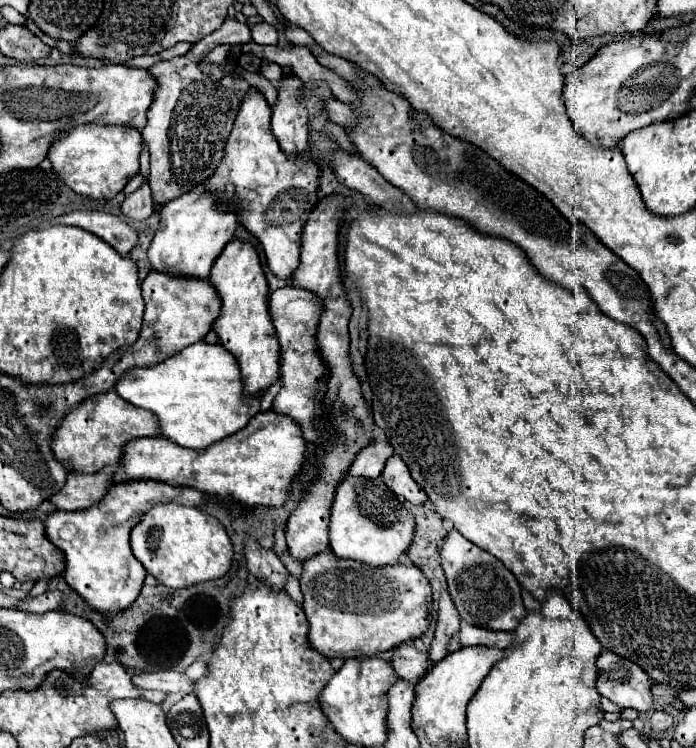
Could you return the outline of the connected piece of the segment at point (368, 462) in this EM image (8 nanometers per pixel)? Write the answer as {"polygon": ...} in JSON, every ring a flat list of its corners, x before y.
{"polygon":[[372,441,370,445,366,445,354,459,354,463,350,465,348,473,350,475,360,475,360,477,368,477,368,479,376,479,386,461,394,455,394,449,388,445,388,441]]}

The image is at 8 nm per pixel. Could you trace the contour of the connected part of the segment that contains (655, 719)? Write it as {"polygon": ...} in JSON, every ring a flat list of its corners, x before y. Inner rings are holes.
{"polygon":[[658,709,658,711,654,711,650,715,650,727,652,727,652,731,666,731,672,725,674,725,674,719,666,711,662,711,662,709]]}

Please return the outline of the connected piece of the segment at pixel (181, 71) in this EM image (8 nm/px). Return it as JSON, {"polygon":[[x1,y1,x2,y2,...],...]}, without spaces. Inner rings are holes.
{"polygon":[[226,17,220,29,202,37,202,41,194,43,186,55,174,57,170,61,160,61,148,69,158,81,158,87,154,93,154,103,148,109,148,123,142,129,142,137,150,151,148,185,152,189,152,201,156,205,164,205,192,191,198,183,208,179,222,161,224,145,228,133,232,131,240,101,230,85,214,83,200,69,200,61,216,45,248,43,250,39,252,35,246,23,240,23,234,17],[180,93,182,93,180,113,174,113,180,101]]}

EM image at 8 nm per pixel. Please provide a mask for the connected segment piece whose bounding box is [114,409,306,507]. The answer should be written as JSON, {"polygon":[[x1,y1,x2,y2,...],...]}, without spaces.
{"polygon":[[270,409,256,413,242,431,210,445,208,449,186,449,166,437,142,437,130,441,124,447,124,457,114,481,152,479,174,487,194,487,202,493,238,501,248,507,282,507,296,475,302,471,304,455,306,441,300,425,288,415]]}

